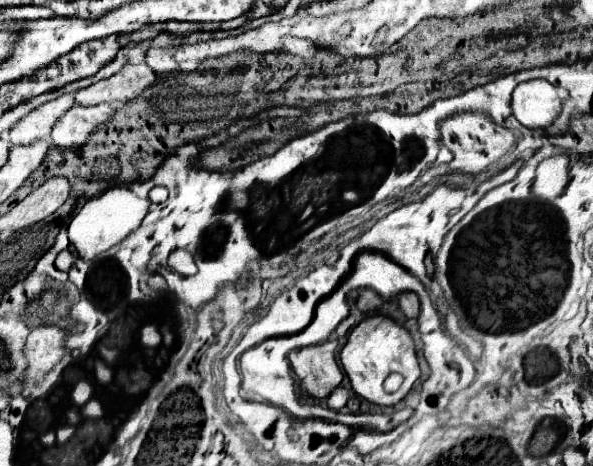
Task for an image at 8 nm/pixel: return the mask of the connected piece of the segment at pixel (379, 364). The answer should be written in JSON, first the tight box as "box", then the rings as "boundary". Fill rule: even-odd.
{"box":[339,314,421,406],"boundary":[[[371,314],[365,320],[361,320],[355,328],[351,328],[347,334],[347,342],[339,352],[339,358],[351,380],[351,388],[355,390],[355,394],[359,394],[361,398],[365,398],[373,404],[379,404],[379,406],[397,404],[411,390],[411,386],[415,384],[415,380],[421,374],[411,334],[401,324],[397,324],[395,320],[391,320],[389,316],[383,316],[383,314]],[[391,372],[399,372],[403,376],[401,390],[397,390],[393,394],[383,390],[383,380]]]}

